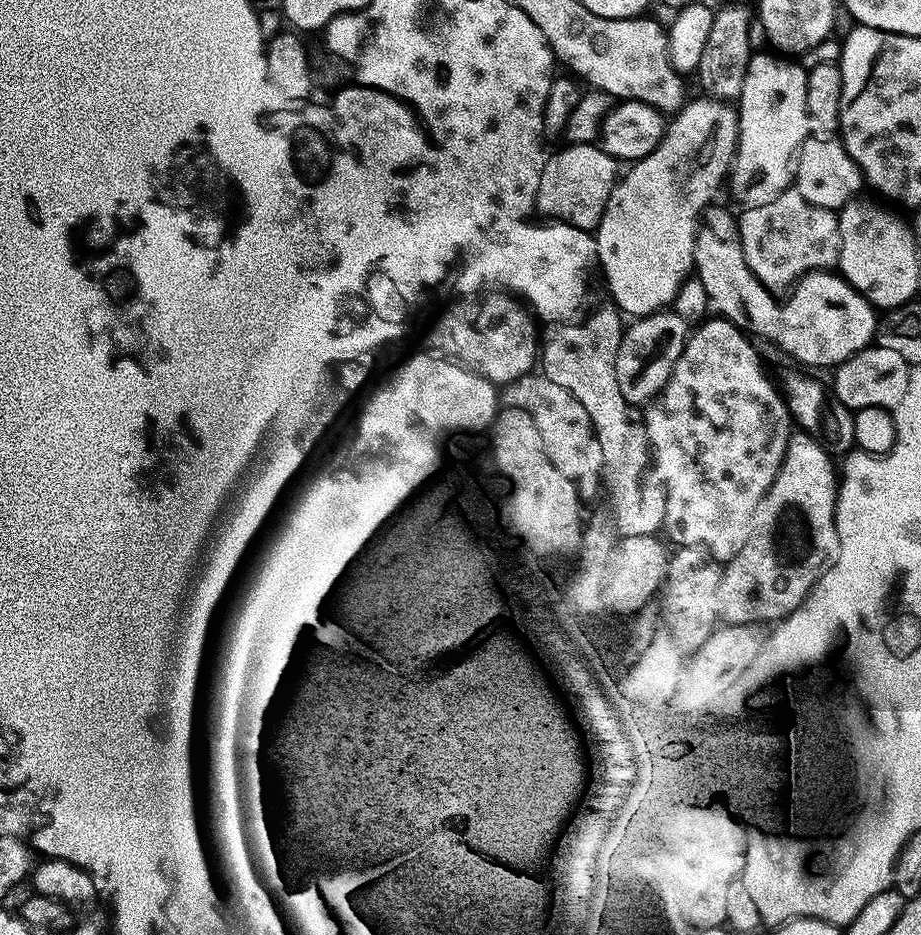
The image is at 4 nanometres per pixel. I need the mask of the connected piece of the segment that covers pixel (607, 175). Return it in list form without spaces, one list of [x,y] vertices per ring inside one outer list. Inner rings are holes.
[[[569,143],[567,147],[553,156],[551,153],[545,159],[542,178],[538,182],[535,211],[552,220],[573,224],[581,230],[592,230],[600,223],[606,202],[618,179],[618,164],[613,156],[606,154],[595,143]]]

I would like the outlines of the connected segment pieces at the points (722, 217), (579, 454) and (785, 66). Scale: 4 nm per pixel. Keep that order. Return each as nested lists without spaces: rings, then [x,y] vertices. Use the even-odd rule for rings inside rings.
[[[718,204],[708,205],[701,215],[692,261],[695,275],[706,290],[708,313],[730,321],[746,334],[752,336],[758,334],[804,364],[822,368],[839,367],[841,362],[849,360],[856,352],[869,347],[877,335],[877,309],[868,303],[858,289],[852,288],[843,276],[827,269],[805,272],[792,286],[794,292],[785,304],[780,304],[772,296],[774,294],[771,289],[761,283],[745,262],[737,217],[734,214],[732,216],[730,211]]]
[[[540,374],[529,375],[520,383],[513,382],[503,392],[504,400],[510,407],[525,408],[522,410],[532,417],[534,425],[544,435],[544,442],[551,452],[551,461],[558,466],[560,473],[566,474],[574,482],[581,499],[584,502],[594,499],[600,488],[599,480],[602,480],[604,463],[602,446],[596,437],[590,414],[586,414],[586,406],[582,406],[582,402],[570,394],[566,386],[558,386],[558,382]]]
[[[757,51],[750,56],[748,72],[745,74],[738,97],[738,139],[736,154],[730,169],[730,184],[732,180],[733,198],[738,203],[744,204],[740,206],[745,209],[766,206],[766,202],[774,202],[774,198],[789,191],[791,184],[788,183],[793,183],[794,180],[794,161],[802,142],[810,134],[810,121],[806,106],[808,73],[805,66],[795,59],[768,52],[758,53]]]

